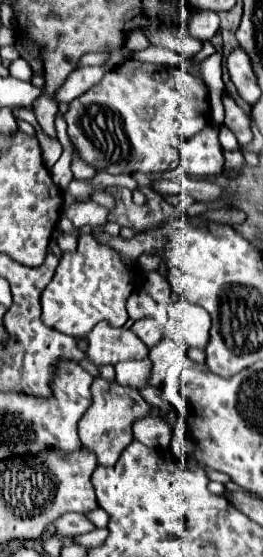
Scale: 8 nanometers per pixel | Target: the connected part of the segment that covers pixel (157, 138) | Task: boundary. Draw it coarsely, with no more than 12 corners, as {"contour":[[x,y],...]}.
{"contour":[[125,61],[63,115],[83,163],[163,173],[211,121],[203,81]]}

